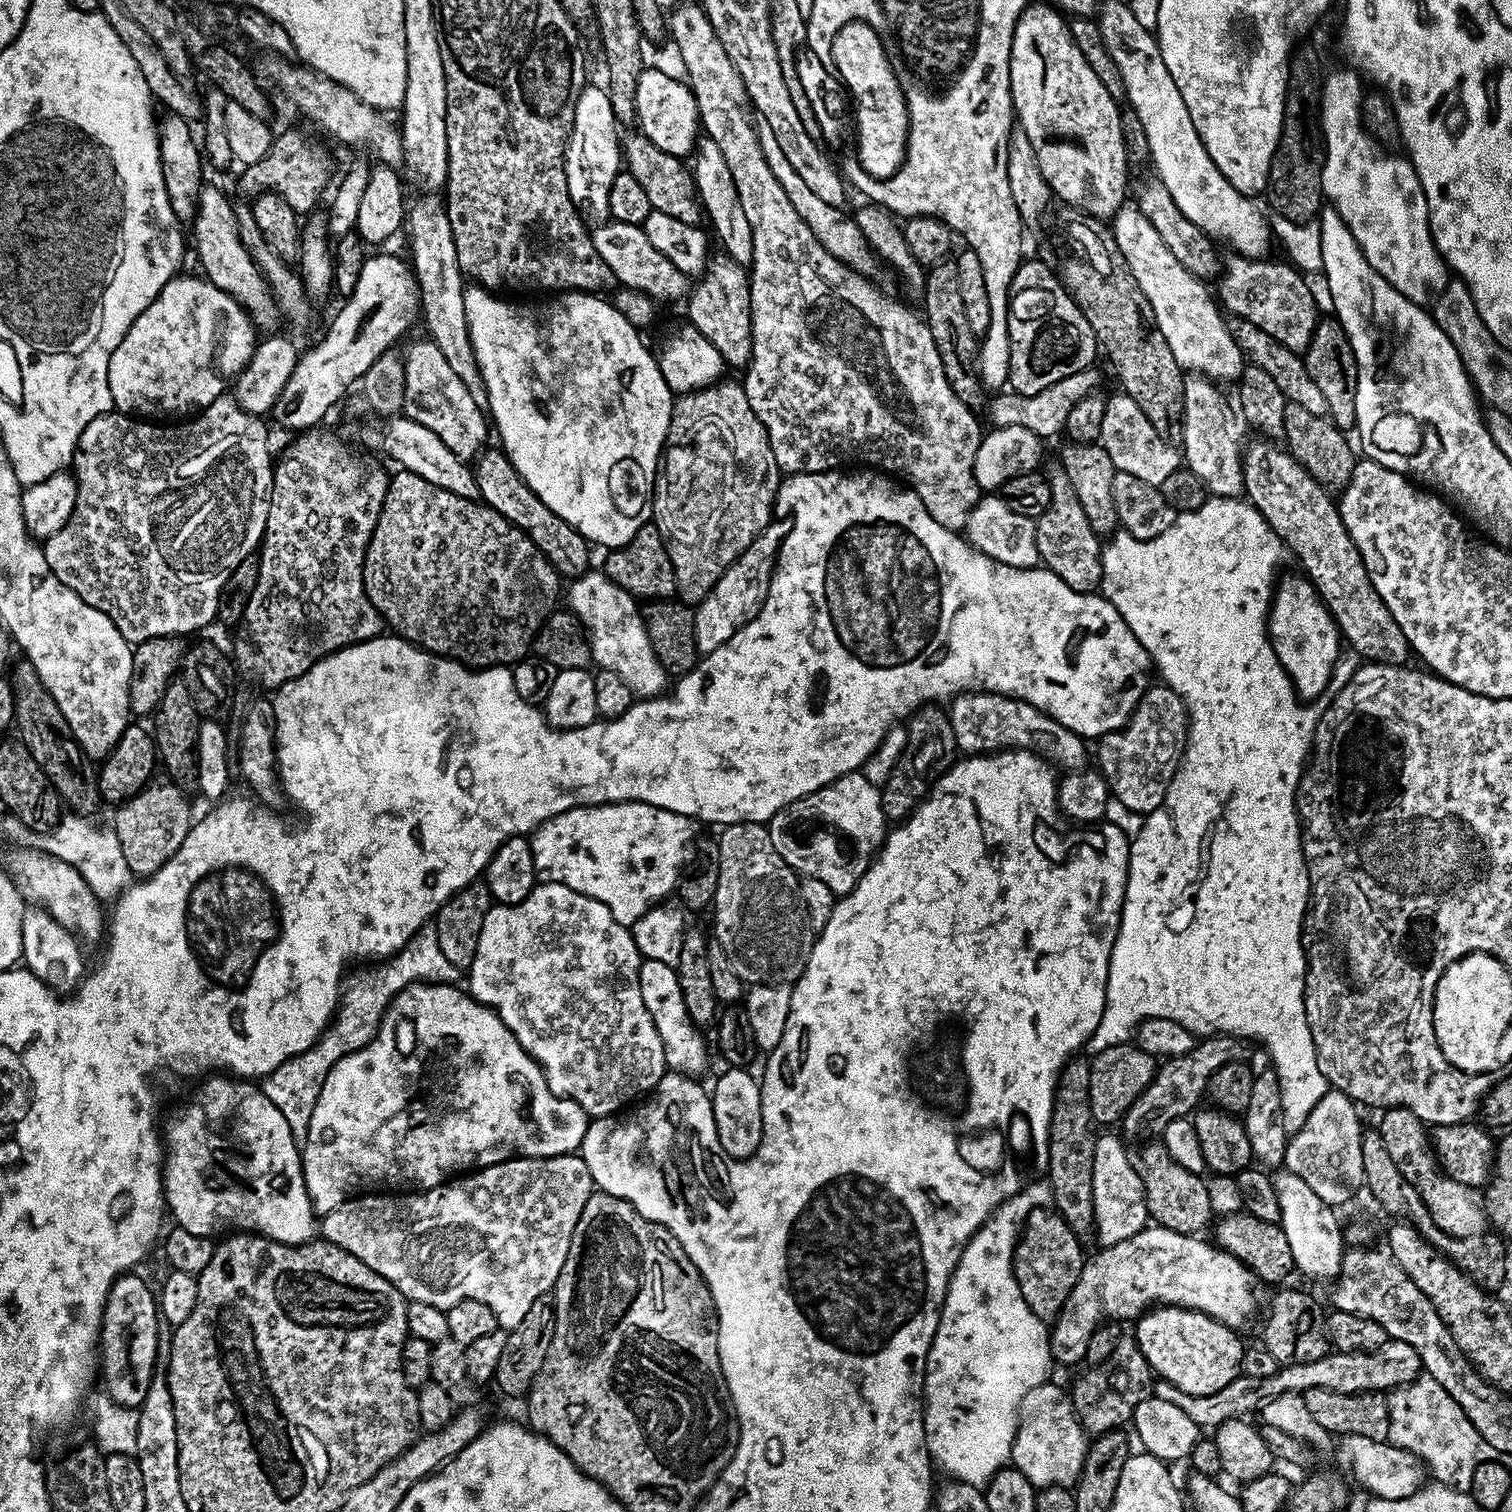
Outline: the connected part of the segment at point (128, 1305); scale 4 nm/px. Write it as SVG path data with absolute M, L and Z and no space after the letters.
M136 1274L117 1276L108 1301L104 1304L104 1322L100 1330L102 1352L104 1348L104 1380L108 1383L107 1393L112 1400L127 1408L139 1409L148 1397L152 1376L156 1372L156 1347L160 1340L156 1337L156 1316L158 1320L158 1300L148 1284Z

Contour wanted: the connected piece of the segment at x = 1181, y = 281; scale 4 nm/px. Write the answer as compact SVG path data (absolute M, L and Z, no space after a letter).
M1121 207L1111 217L1112 237L1118 242L1118 250L1122 250L1122 258L1130 274L1134 274L1142 294L1146 294L1154 310L1156 325L1158 330L1162 330L1162 338L1166 338L1166 346L1170 346L1170 354L1174 354L1181 369L1207 376L1213 382L1239 381L1246 367L1246 357L1234 342L1225 317L1220 317L1221 309L1213 293L1212 296L1208 293L1204 285L1207 283L1186 270L1186 266L1182 266L1182 262L1170 254L1166 242L1162 242L1158 230L1150 226L1139 207L1128 207Z

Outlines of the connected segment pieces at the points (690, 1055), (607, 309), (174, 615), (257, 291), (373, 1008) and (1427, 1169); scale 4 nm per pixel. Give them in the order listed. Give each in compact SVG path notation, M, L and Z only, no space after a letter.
M641 959L640 985L642 1002L646 1002L646 1010L650 1010L654 1030L658 1030L658 1038L662 1038L662 1046L666 1050L667 1067L685 1074L696 1074L692 1072L703 1066L708 1052L704 1049L703 1038L700 1037L701 1029L688 1017L686 1002L682 1002L682 986L678 986L675 967L666 962Z
M468 286L464 290L466 306L466 322L470 330L470 342L474 346L474 354L478 366L484 373L484 379L490 382L488 389L487 411L490 413L494 432L500 435L499 443L508 457L514 470L526 482L530 490L534 490L537 498L545 504L558 518L570 522L574 530L583 534L584 539L593 545L605 544L605 549L615 550L623 544L629 544L636 537L642 525L653 519L652 493L656 490L658 469L662 464L662 449L668 434L674 403L674 393L666 386L666 378L662 378L660 366L655 355L648 353L644 340L638 329L632 325L622 313L616 309L603 295L590 292L569 291L561 300L552 300L549 304L540 304L530 308L515 304L515 299L501 298L486 288Z
M231 395L219 396L213 404L203 409L189 424L181 428L163 428L163 423L149 422L144 418L133 418L115 410L105 416L94 418L90 426L80 434L80 443L74 449L74 460L78 465L89 464L82 476L82 494L76 497L76 509L72 516L58 530L58 534L43 541L44 557L54 570L54 574L63 584L70 586L90 606L102 610L116 623L116 629L135 646L144 640L159 636L187 637L187 632L196 632L208 623L216 620L216 612L220 609L220 595L224 593L230 574L243 560L249 559L259 549L266 530L268 517L268 497L272 494L272 469L274 452L267 448L268 424L259 416L251 416L245 408L241 408Z
M201 187L200 197L196 199L194 223L191 225L192 232L196 235L196 256L204 267L203 275L206 279L234 297L261 333L272 334L279 329L276 327L280 320L282 324L282 313L268 279L260 272L260 267L248 253L238 234L238 222L232 206L233 201L227 200L218 189Z
M432 926L418 929L406 946L402 946L402 950L372 967L376 968L366 969L349 988L343 989L334 1019L315 1044L311 1044L302 1054L282 1062L282 1066L263 1077L262 1087L266 1098L270 1098L270 1102L282 1110L282 1118L286 1118L286 1126L290 1126L290 1134L298 1146L304 1145L308 1137L310 1114L318 1102L318 1094L322 1094L326 1074L330 1074L332 1067L342 1057L365 1048L376 1037L380 1020L392 1000L411 984L456 984L459 976L460 979L462 976L461 969L456 968L454 962L449 962L446 954L442 954L438 947L438 934Z
M1385 1108L1379 1113L1378 1131L1394 1166L1418 1190L1430 1218L1446 1235L1454 1238L1474 1238L1489 1231L1488 1205L1481 1189L1454 1182L1440 1167L1430 1147L1430 1132L1424 1123L1405 1108Z

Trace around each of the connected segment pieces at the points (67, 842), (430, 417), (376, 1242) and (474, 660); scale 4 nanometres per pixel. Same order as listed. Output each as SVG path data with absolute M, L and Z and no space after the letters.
M64 814L51 830L41 834L27 828L21 820L8 818L4 824L4 832L16 846L31 846L51 856L53 860L61 860L74 866L83 874L90 890L101 901L110 902L133 883L134 877L130 866L126 866L126 857L122 854L122 846L115 831L111 827L99 828L94 821L95 819L79 814Z
M424 338L417 344L410 345L408 353L403 353L402 359L403 415L426 426L426 430L434 430L434 434L438 434L438 438L442 438L448 449L461 460L468 462L479 457L482 449L489 443L488 432L490 436L490 424L486 419L485 409L478 407L474 398L470 398L470 390L466 390L462 378L454 374L454 369L450 367L450 362L446 362L442 350L438 350L438 346L431 339Z
M578 1154L566 1156L517 1156L511 1160L503 1160L500 1164L492 1164L488 1168L472 1170L463 1178L453 1178L437 1188L417 1191L415 1194L361 1194L338 1206L333 1212L325 1212L322 1216L322 1236L331 1244L342 1246L354 1258L366 1262L370 1270L382 1274L409 1301L417 1300L432 1304L435 1308L448 1309L463 1300L486 1302L490 1310L494 1310L497 1325L505 1330L511 1330L526 1318L530 1306L538 1302L540 1296L549 1295L556 1287L562 1266L566 1262L566 1254L570 1250L570 1242L574 1230L578 1226L578 1218L582 1214L582 1206L591 1198L594 1185L590 1178L590 1170L586 1162Z
M403 470L397 471L397 476L393 475L388 481L388 493L386 498L382 502L382 510L380 511L380 517L378 518L378 526L374 526L374 534L370 538L368 543L368 549L366 550L366 558L364 559L364 585L366 586L366 594L370 598L370 602L374 606L374 610L378 610L381 621L385 625L388 624L393 633L397 636L401 636L403 640L408 640L411 644L416 645L418 648L423 648L425 652L433 652L436 656L445 656L447 660L456 660L459 664L463 664L469 668L499 668L501 666L511 666L518 661L524 659L529 655L530 649L533 647L536 636L540 632L540 628L548 621L549 616L552 615L554 609L557 607L556 599L561 599L562 596L562 577L560 573L554 570L554 566L551 562L542 554L542 550L538 550L538 546L534 546L534 542L523 530L518 526L514 526L505 516L498 514L492 508L489 508L487 504L483 502L477 502L476 500L467 500L462 498L458 494L454 494L450 490L442 490L438 486L434 486L430 482L426 482L426 478L422 478L418 474L413 472L405 472Z

